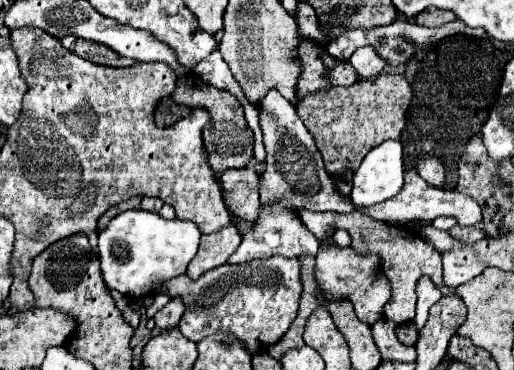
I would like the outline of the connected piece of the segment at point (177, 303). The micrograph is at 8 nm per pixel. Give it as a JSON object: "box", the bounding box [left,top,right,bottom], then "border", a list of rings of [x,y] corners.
{"box":[154,298,186,328],"border":[[[172,298],[164,308],[166,308],[166,320],[160,320],[160,322],[158,322],[158,314],[154,316],[158,328],[172,328],[172,326],[176,326],[176,324],[180,322],[184,310],[186,310],[186,308],[184,308],[184,302],[182,302],[180,298]]]}

